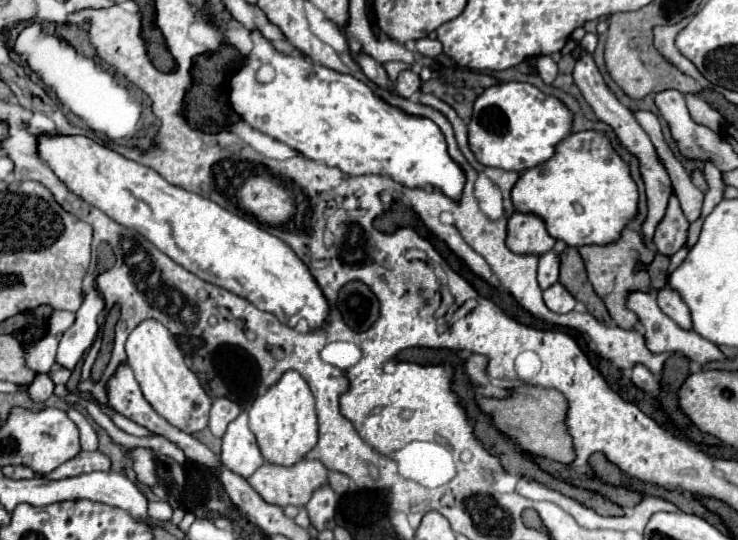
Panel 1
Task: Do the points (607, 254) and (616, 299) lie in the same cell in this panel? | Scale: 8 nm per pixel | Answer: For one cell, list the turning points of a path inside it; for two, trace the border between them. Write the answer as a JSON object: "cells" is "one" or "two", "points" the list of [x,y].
{"cells":"one","points":[[619,272]]}

